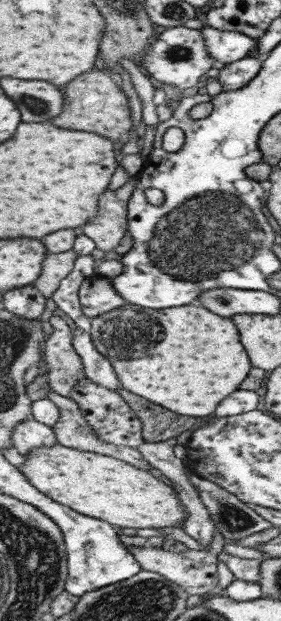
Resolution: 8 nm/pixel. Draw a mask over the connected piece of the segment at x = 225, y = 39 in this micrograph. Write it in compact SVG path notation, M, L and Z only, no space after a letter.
M207 25L198 29L203 37L205 50L213 60L227 64L256 52L255 46L258 39L249 38L239 32L215 29Z

